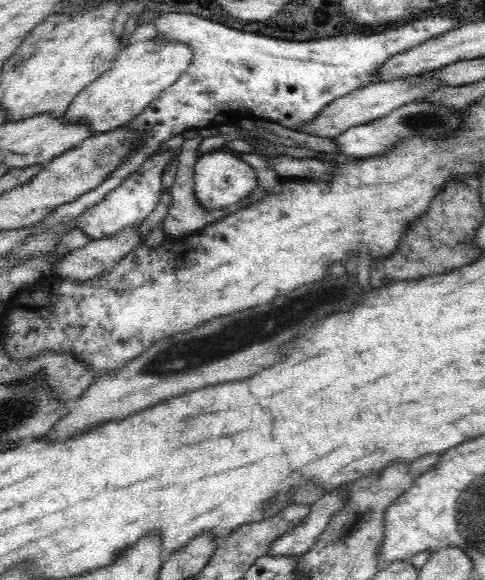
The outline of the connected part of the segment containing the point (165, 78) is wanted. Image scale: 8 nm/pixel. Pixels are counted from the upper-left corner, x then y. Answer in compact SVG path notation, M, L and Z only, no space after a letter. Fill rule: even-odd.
M138 41L122 48L109 69L82 89L63 114L63 124L87 124L89 132L100 134L121 128L137 117L162 90L173 85L193 60L187 45Z

